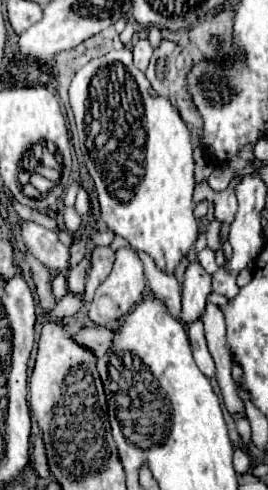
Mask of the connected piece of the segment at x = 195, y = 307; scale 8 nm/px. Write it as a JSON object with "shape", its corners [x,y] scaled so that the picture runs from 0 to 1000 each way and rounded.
{"shape":[[[713,535],[690,551],[690,571],[683,571],[675,653],[690,661],[713,661],[750,645],[787,592],[795,592],[787,588],[787,559],[772,559],[743,535]]]}

